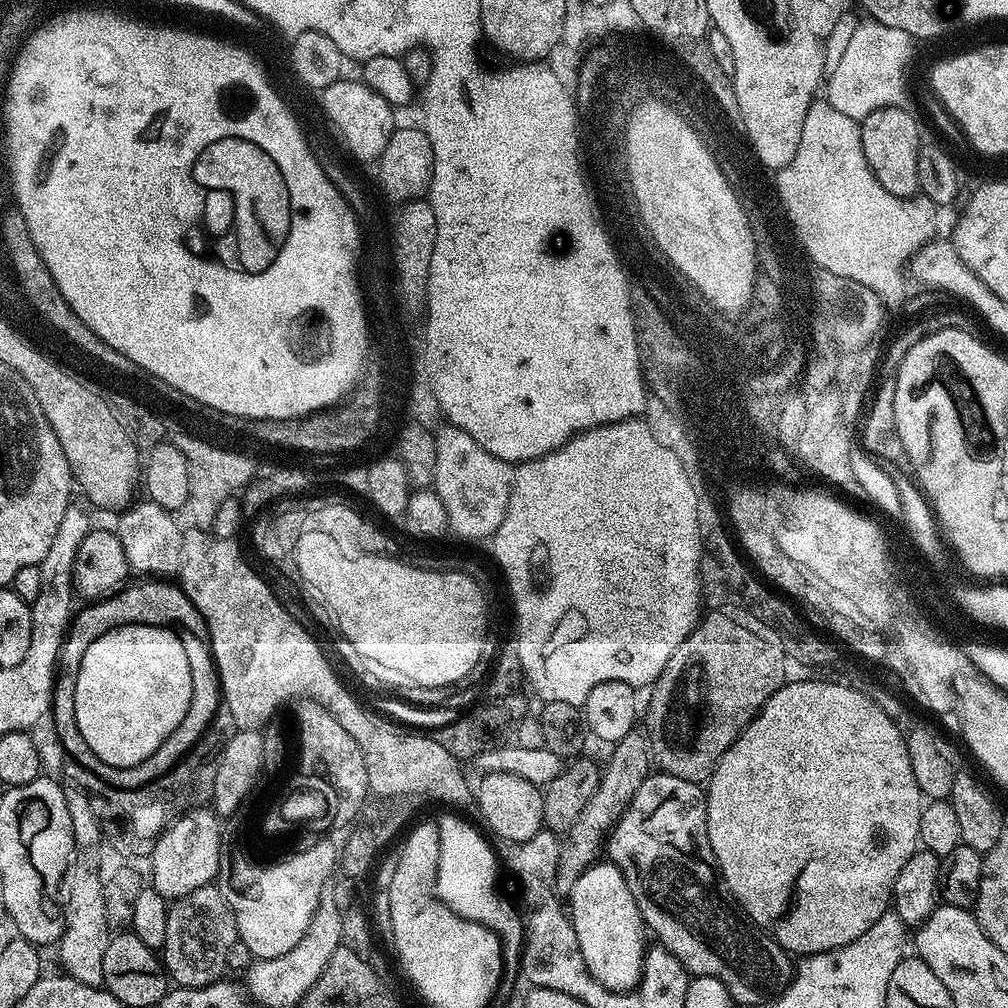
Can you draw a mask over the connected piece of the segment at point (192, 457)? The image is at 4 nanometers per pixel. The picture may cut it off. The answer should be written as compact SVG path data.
M178 438L177 446L178 450L182 450L182 454L186 458L186 466L190 470L190 494L186 515L192 519L191 527L211 529L214 514L218 514L218 506L222 506L222 502L226 502L226 498L236 496L253 483L254 477L257 475L257 473L255 474L256 468L252 465L250 457L243 456L242 453L236 452L231 447L220 452L187 438Z

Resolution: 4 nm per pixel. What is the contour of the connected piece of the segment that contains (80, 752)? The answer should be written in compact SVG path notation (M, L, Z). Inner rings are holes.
M105 596L104 599L108 601L108 604L103 600L96 601L100 608L95 608L93 603L89 603L81 612L79 609L73 615L71 625L64 634L52 682L50 720L52 718L52 724L56 727L56 736L60 739L61 746L68 751L67 755L71 759L86 766L86 770L90 770L95 776L102 778L102 782L106 782L110 786L122 790L138 790L142 786L162 778L178 766L180 759L199 742L200 739L196 737L196 732L203 736L204 720L209 720L208 712L216 712L216 709L220 707L222 696L196 696L196 704L190 704L192 716L186 716L188 720L182 718L184 728L180 728L180 732L171 732L166 738L166 742L162 742L162 746L158 746L158 750L154 750L154 754L150 754L150 758L146 758L141 764L135 764L133 768L115 768L102 762L102 758L98 758L98 754L94 754L94 750L90 750L90 746L86 746L86 742L78 730L78 722L74 714L74 690L76 689L76 675L82 666L82 658L86 654L86 650L90 650L90 642L98 642L98 638L102 638L102 634L116 628L116 600L111 596Z

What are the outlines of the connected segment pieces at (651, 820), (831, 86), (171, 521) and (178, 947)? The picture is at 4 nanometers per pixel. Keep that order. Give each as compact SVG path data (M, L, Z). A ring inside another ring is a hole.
M657 771L650 774L642 782L642 786L638 786L636 798L632 801L627 812L620 817L615 828L612 829L606 841L606 856L611 863L619 868L620 873L626 878L626 882L630 886L630 894L634 894L634 902L640 911L640 917L644 919L645 929L649 933L652 932L657 936L659 947L665 948L670 954L674 954L674 958L678 958L678 962L682 962L682 966L692 976L709 976L710 978L718 978L728 987L733 1001L740 1002L745 1000L746 1003L752 1004L756 1000L756 996L761 996L764 1002L775 1000L781 992L788 989L788 985L794 976L794 960L789 953L784 951L784 947L778 943L765 929L755 925L747 916L744 915L739 904L732 899L727 888L724 887L723 879L716 869L716 859L714 858L714 850L708 841L708 798L705 789L694 782L686 782L682 778L672 776L668 772Z
M869 19L867 23L858 25L849 34L848 41L840 52L840 61L833 68L831 65L830 75L826 80L826 99L834 106L834 110L842 110L842 114L858 122L865 120L874 110L898 108L905 103L904 99L908 96L908 63L912 60L912 44L914 44L913 36L894 26L879 24L873 19Z
M151 502L133 503L127 510L119 513L120 521L114 524L117 538L126 550L126 562L133 573L148 578L172 578L180 571L182 562L182 538L184 532L177 517L162 506Z
M219 887L199 888L175 901L166 918L166 942L162 949L164 971L173 985L205 988L226 972L226 950L238 939L236 923Z

